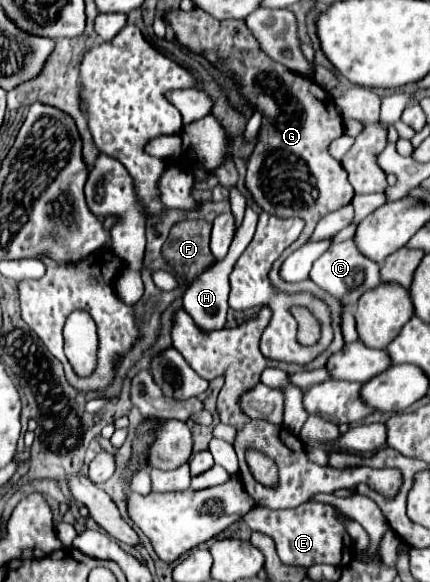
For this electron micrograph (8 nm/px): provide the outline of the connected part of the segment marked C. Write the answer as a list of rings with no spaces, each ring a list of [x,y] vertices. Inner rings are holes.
[[[345,240],[339,244],[331,244],[315,262],[309,272],[309,278],[327,294],[339,300],[343,308],[355,306],[363,292],[379,286],[379,264],[371,262],[369,258],[361,256],[359,250],[353,246],[353,240]]]

